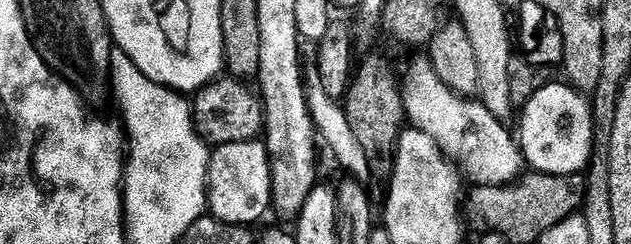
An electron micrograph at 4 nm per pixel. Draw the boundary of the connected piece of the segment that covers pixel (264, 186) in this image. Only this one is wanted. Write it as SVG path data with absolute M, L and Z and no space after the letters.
M260 140L216 146L209 154L208 212L228 225L253 227L273 205L269 153Z

